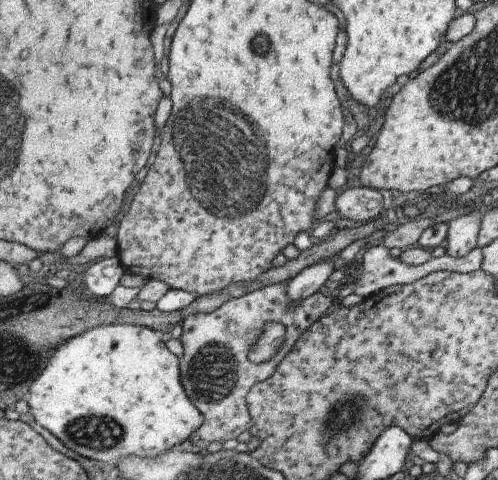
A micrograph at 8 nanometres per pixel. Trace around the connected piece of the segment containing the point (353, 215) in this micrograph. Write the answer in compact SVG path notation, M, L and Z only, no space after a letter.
M352 187L338 194L334 201L334 211L337 211L341 218L352 221L368 222L376 219L383 207L386 205L386 194L370 187Z

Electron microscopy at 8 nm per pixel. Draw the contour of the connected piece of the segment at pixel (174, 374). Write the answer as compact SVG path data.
M128 323L101 326L94 330L88 330L76 338L70 338L60 348L56 348L56 354L52 356L48 368L42 376L38 376L36 384L32 384L32 394L29 397L29 406L36 420L51 430L66 446L82 454L86 458L107 462L108 464L119 464L127 457L157 457L170 452L172 448L179 447L186 440L191 439L207 423L207 417L200 410L199 405L192 400L191 394L183 380L182 359L178 358L168 344L161 338L161 332L144 325Z

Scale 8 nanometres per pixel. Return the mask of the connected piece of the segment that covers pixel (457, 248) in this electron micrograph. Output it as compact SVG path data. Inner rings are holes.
M478 211L458 216L448 222L446 237L446 254L454 258L464 258L474 248L478 247L478 232L482 214Z

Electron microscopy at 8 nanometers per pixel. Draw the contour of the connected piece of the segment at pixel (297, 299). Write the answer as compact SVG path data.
M330 258L330 260L324 260L324 262L318 262L306 267L304 272L293 278L292 282L290 282L292 306L302 304L308 296L319 292L332 272L334 272L334 263L332 258Z

